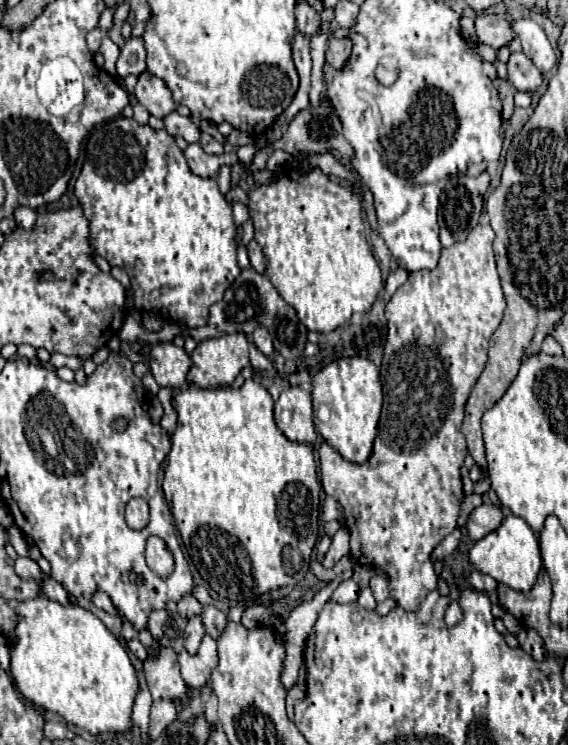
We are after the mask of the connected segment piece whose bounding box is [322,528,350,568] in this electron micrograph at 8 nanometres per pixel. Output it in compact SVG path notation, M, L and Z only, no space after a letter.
M340 528L334 536L332 536L332 544L324 556L324 568L332 568L342 556L350 554L350 536L346 532L346 528Z

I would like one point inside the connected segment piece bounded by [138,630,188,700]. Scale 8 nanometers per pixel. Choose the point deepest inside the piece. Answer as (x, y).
(162, 672)

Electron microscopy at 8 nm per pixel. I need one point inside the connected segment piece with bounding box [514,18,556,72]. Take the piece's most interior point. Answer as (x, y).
(535, 45)

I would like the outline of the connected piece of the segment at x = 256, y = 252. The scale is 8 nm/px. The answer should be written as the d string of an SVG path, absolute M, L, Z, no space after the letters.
M250 240L248 244L248 256L250 256L250 264L254 270L258 272L264 272L266 270L266 260L264 260L264 254L262 254L262 248L258 246L256 240Z

